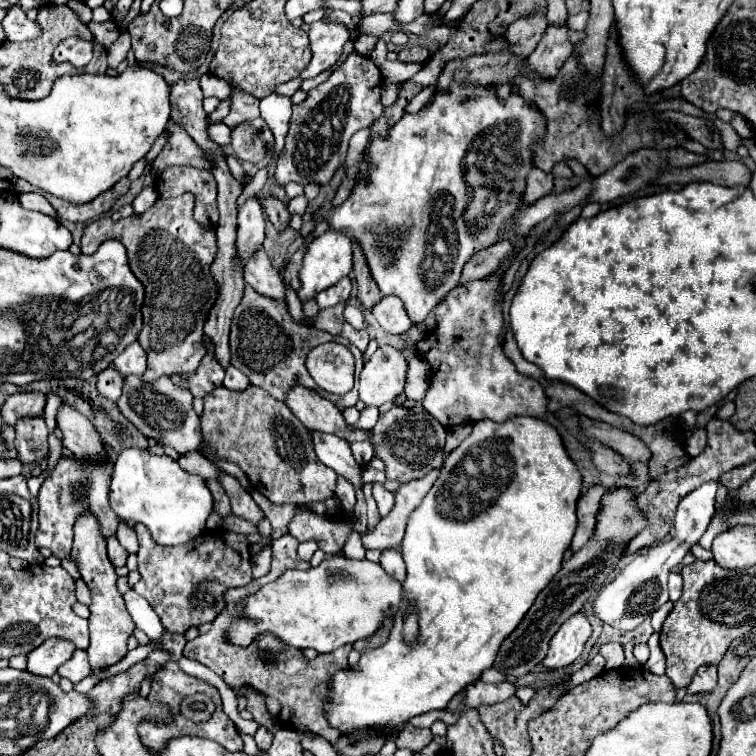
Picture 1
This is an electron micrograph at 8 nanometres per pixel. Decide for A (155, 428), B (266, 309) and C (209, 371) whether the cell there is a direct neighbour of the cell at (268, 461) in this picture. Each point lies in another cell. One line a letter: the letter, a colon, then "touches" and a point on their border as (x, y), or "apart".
A: touches (200, 432)
B: touches (268, 392)
C: touches (211, 390)

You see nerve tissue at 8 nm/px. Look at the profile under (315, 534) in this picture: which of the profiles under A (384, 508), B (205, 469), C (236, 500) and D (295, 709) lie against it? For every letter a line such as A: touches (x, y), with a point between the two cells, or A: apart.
A: apart
B: apart
C: apart
D: touches (294, 537)

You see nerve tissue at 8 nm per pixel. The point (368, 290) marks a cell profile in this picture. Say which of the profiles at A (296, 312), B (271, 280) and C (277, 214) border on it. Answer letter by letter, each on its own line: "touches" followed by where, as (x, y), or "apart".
A: apart
B: apart
C: apart

